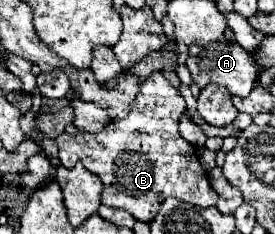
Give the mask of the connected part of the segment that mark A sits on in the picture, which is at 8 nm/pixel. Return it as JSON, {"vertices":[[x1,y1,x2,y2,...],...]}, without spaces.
{"vertices":[[221,38,207,46,189,48,187,68,193,76,193,82,199,88,205,88,209,82,215,82,219,86,225,86,233,96,247,96,253,90,253,84,259,76,259,68,257,64,253,64,249,52,243,50,235,40,227,40,227,38]]}

